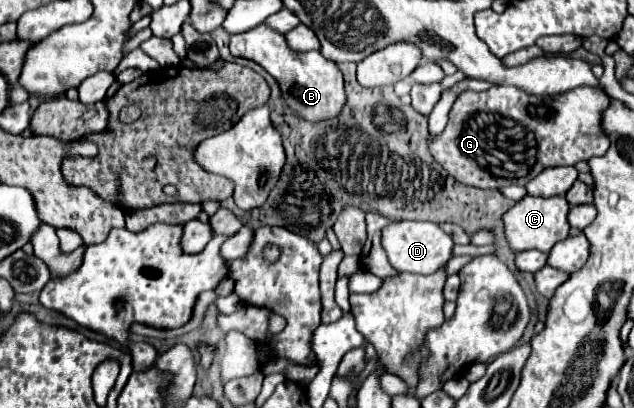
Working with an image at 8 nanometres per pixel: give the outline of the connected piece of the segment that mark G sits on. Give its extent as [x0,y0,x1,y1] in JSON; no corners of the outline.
[428,85,610,189]

